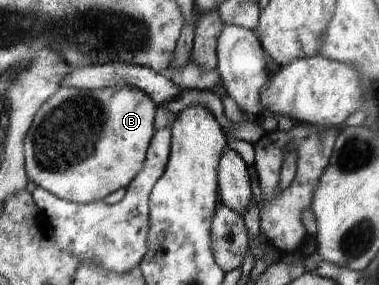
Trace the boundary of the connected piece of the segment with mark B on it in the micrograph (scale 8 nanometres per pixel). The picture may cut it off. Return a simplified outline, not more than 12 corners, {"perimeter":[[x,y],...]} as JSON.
{"perimeter":[[61,87],[25,138],[37,188],[101,201],[144,169],[155,101]]}

